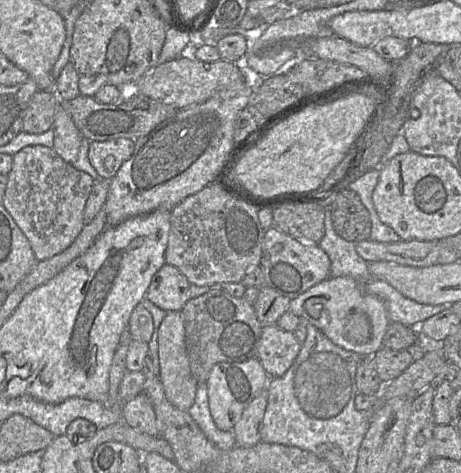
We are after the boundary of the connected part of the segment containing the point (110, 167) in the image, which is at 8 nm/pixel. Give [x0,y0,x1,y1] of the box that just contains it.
[88,138,135,180]

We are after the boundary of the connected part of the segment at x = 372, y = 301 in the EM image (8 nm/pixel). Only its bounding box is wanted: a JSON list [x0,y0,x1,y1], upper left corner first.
[289,277,390,357]

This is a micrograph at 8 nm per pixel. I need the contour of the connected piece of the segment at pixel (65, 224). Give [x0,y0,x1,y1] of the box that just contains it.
[3,145,94,261]

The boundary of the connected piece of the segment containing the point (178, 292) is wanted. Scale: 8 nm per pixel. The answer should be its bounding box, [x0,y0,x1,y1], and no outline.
[145,263,190,311]

